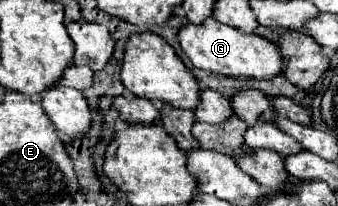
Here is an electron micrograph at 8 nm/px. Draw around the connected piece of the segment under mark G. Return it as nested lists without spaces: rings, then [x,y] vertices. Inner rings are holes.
[[[205,18],[201,24],[187,22],[179,28],[179,44],[183,52],[189,56],[193,66],[227,76],[253,76],[253,78],[273,78],[275,74],[283,72],[281,54],[273,42],[259,34],[245,34],[235,26],[225,26],[215,18]]]

